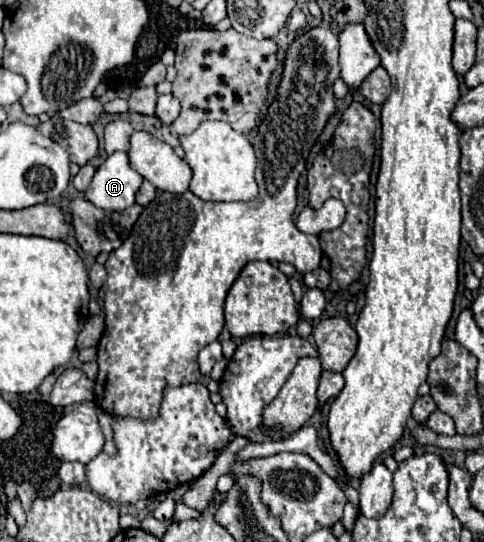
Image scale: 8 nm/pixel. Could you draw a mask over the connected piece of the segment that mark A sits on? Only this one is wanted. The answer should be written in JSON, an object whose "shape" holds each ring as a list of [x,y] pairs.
{"shape":[[[115,151],[103,161],[101,167],[97,167],[85,197],[101,209],[123,211],[135,203],[135,193],[141,183],[143,177],[129,167],[127,153]]]}

